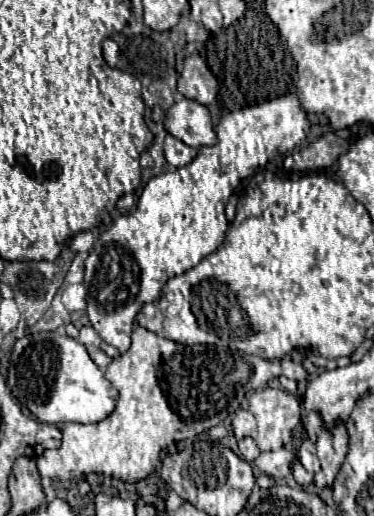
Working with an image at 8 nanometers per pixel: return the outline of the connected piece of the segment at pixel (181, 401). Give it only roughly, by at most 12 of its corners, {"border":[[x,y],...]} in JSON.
{"border":[[135,327],[105,369],[115,411],[65,423],[39,475],[155,471],[277,363]]}

